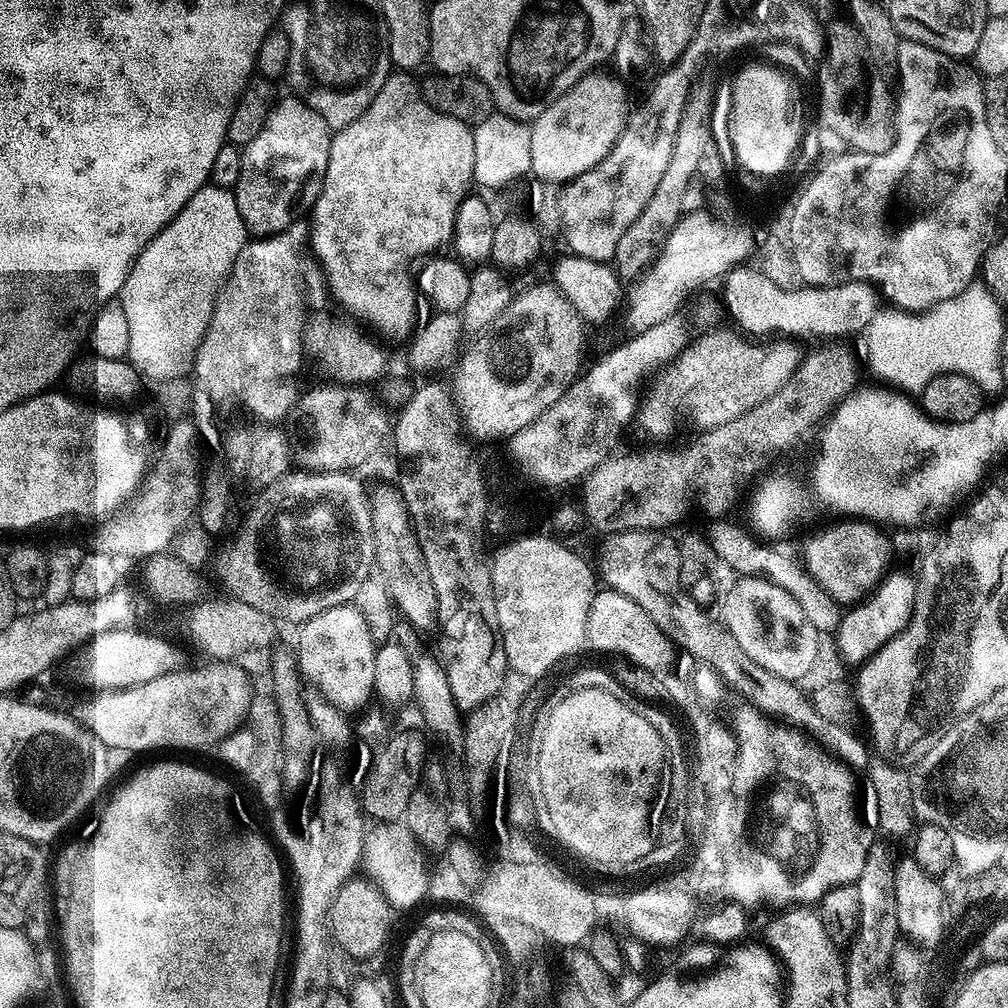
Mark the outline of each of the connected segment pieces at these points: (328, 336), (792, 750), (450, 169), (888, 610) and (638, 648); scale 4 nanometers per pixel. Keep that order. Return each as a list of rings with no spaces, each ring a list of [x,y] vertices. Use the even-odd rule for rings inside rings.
[[[324,312],[310,317],[308,321],[305,319],[302,324],[302,348],[307,359],[309,356],[329,376],[329,381],[345,386],[368,386],[371,380],[379,381],[385,375],[384,352],[370,339],[360,336],[359,327],[348,324]]]
[[[748,702],[742,703],[740,709],[736,712],[736,717],[730,720],[730,727],[736,734],[736,745],[740,754],[739,767],[736,767],[735,793],[733,804],[744,811],[744,815],[748,819],[746,829],[749,836],[758,849],[763,852],[772,852],[772,856],[776,856],[776,860],[780,860],[780,864],[784,864],[784,868],[788,868],[788,872],[792,872],[792,884],[772,884],[772,888],[768,888],[768,896],[772,896],[772,900],[780,900],[780,910],[787,909],[789,906],[812,906],[815,905],[831,888],[837,888],[843,884],[855,884],[857,878],[862,874],[862,866],[866,864],[866,854],[870,847],[869,841],[860,840],[864,828],[860,825],[860,816],[856,813],[856,780],[853,769],[849,768],[843,760],[827,756],[818,745],[812,740],[807,740],[803,736],[805,733],[796,726],[786,726],[790,728],[779,728],[779,723],[773,722],[767,715],[760,712],[759,709],[752,706]],[[772,826],[776,826],[776,830],[782,830],[782,836],[772,836]]]
[[[396,70],[388,77],[388,81],[378,90],[374,102],[365,112],[354,122],[350,122],[346,127],[339,129],[333,135],[330,146],[330,162],[326,166],[326,178],[322,190],[318,194],[316,203],[310,209],[312,216],[312,228],[310,224],[310,252],[316,255],[316,260],[320,263],[320,268],[324,271],[324,280],[328,283],[328,292],[353,316],[353,321],[361,325],[369,324],[380,336],[385,336],[388,340],[407,341],[413,335],[417,327],[416,322],[416,298],[418,299],[417,281],[414,279],[414,268],[412,263],[415,260],[423,261],[433,254],[439,253],[440,247],[447,245],[452,238],[454,230],[454,218],[458,214],[458,206],[464,201],[464,197],[469,195],[474,181],[474,138],[473,129],[469,125],[463,124],[458,118],[442,114],[434,110],[424,101],[421,89],[411,80],[409,73],[404,70]]]
[[[894,572],[885,575],[860,603],[851,605],[841,615],[834,639],[836,639],[836,648],[846,663],[860,666],[871,661],[877,650],[886,646],[890,638],[897,636],[909,624],[912,607],[916,601],[916,580],[913,577],[903,576],[900,572]]]
[[[611,590],[597,591],[594,602],[590,602],[590,614],[586,614],[586,630],[591,643],[602,648],[617,648],[620,658],[626,658],[640,668],[663,671],[669,666],[669,658],[664,654],[670,646],[668,636],[654,626],[654,618],[650,618],[638,602],[630,602],[624,594]]]

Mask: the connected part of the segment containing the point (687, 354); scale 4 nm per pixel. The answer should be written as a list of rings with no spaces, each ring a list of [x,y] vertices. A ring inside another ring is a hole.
[[[720,328],[705,336],[697,335],[675,360],[655,373],[656,381],[649,386],[648,397],[638,404],[638,422],[640,418],[645,434],[656,439],[653,441],[674,435],[680,420],[695,430],[733,421],[781,390],[794,374],[802,357],[802,349],[796,345],[799,343],[776,338],[773,344],[755,344],[755,339],[736,332]]]

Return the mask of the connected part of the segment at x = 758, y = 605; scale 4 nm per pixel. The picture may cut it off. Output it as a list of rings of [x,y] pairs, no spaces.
[[[748,578],[743,581],[744,588],[736,584],[719,601],[723,627],[758,662],[774,674],[796,682],[800,675],[815,662],[816,656],[808,645],[810,629],[803,617],[802,609],[795,598],[780,589],[767,578]]]

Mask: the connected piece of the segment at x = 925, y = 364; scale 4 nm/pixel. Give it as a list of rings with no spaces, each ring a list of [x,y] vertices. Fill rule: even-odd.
[[[973,282],[954,298],[920,312],[885,307],[874,314],[862,336],[868,347],[868,364],[886,379],[883,381],[905,394],[923,392],[935,376],[942,374],[970,378],[985,394],[1000,392],[1006,384],[1000,365],[1000,347],[1006,334],[1004,313],[984,282]]]

